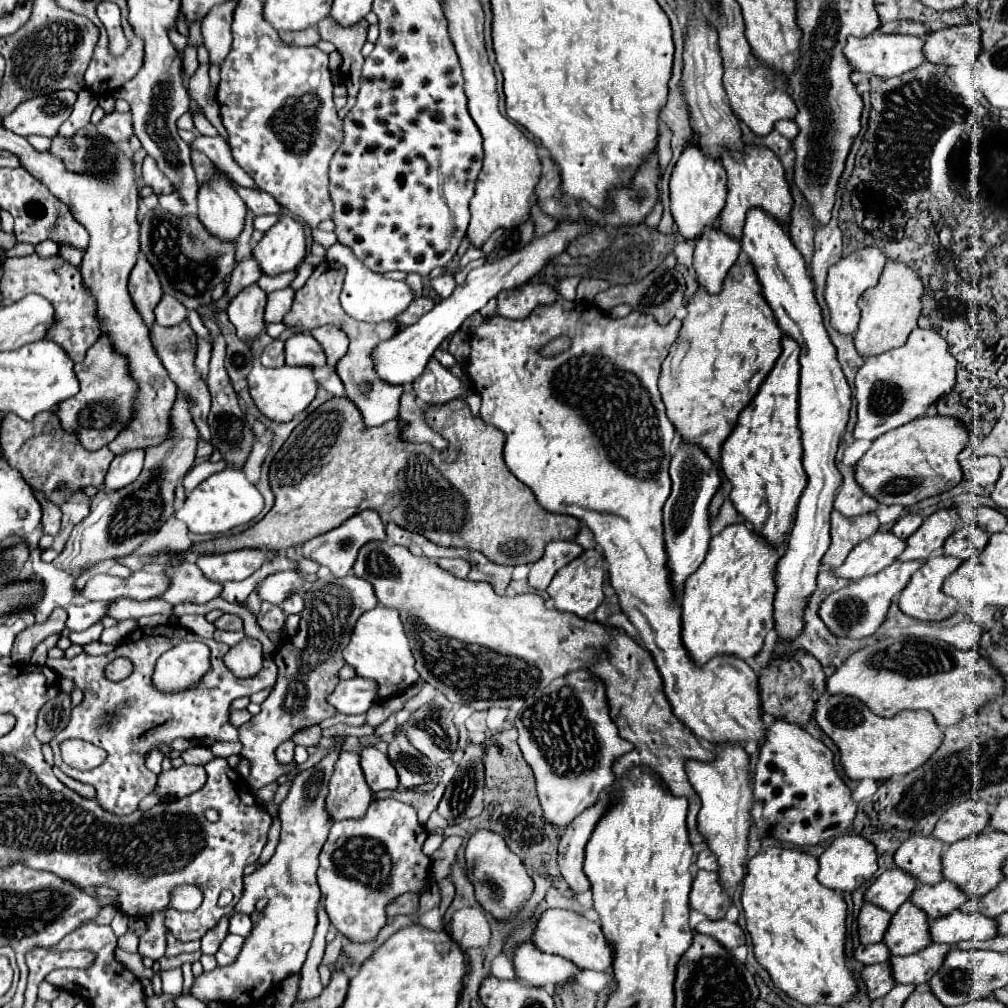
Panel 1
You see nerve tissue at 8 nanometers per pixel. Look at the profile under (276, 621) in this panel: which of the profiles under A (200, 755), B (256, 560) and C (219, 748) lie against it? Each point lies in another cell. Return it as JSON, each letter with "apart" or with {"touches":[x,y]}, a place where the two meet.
{"A":"apart","B":"apart","C":"apart"}

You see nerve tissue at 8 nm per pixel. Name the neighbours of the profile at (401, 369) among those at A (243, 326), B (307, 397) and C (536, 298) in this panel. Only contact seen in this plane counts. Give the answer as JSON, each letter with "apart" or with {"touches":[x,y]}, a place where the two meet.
{"A":"apart","B":"apart","C":{"touches":[512,288]}}

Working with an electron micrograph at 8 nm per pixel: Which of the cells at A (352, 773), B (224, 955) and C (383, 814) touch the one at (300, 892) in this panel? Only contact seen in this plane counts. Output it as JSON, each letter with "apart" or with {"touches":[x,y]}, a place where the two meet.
{"A":{"touches":[327,788]},"B":{"touches":[235,959]},"C":{"touches":[319,865]}}

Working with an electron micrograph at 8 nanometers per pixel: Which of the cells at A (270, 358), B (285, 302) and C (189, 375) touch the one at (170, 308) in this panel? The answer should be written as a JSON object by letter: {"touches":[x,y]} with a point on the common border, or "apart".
{"A":"apart","B":"apart","C":{"touches":[169,326]}}

